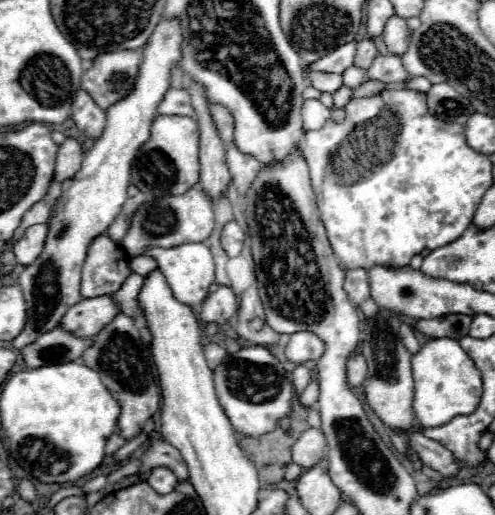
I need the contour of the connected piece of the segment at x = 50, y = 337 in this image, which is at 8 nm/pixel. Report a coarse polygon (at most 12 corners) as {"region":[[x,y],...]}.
{"region":[[58,324],[22,350],[28,368],[76,362],[94,338]]}

